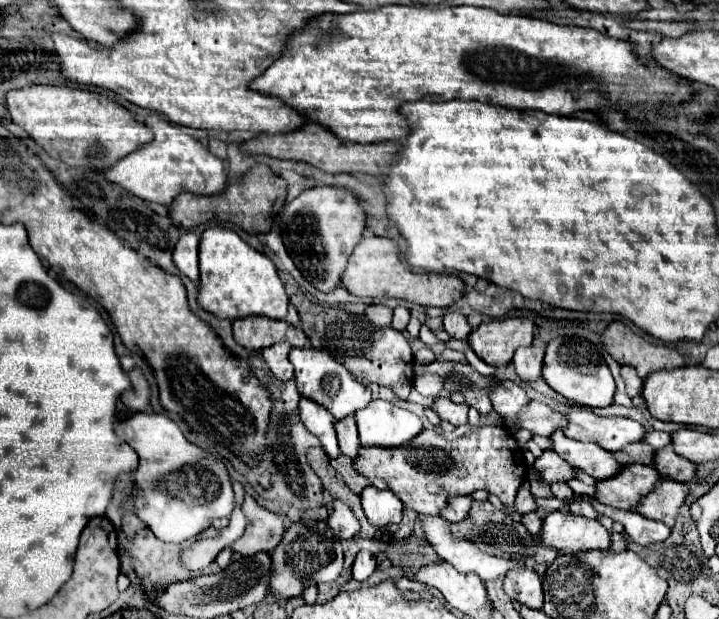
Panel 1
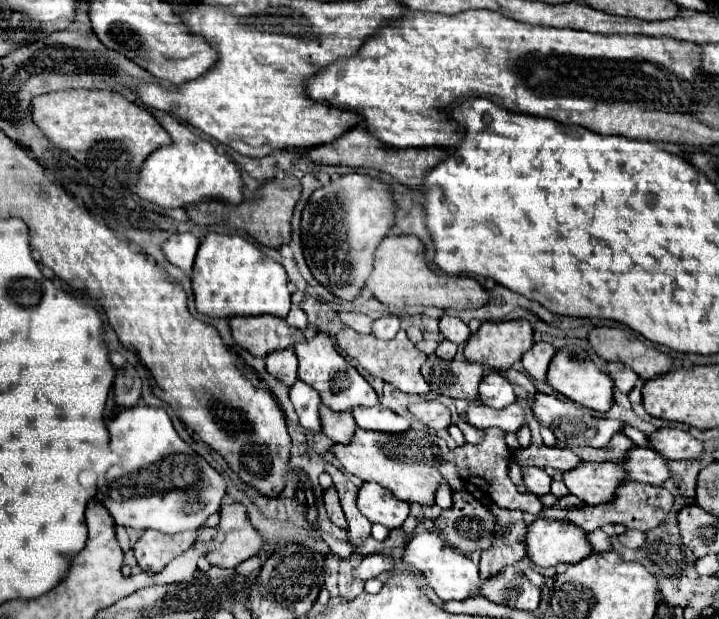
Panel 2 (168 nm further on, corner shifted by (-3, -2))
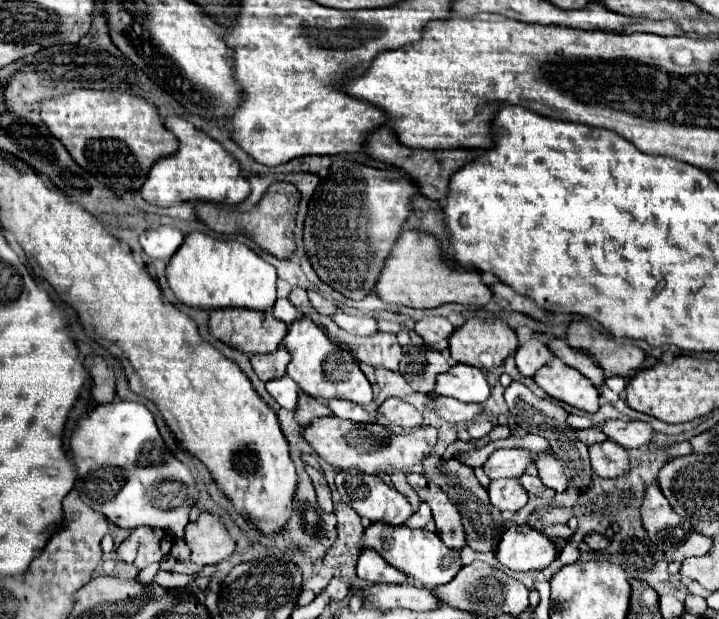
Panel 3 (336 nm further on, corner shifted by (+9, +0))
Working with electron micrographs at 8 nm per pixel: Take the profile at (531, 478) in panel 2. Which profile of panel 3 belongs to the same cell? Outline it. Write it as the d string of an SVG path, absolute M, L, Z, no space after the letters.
M498 479L498 481L490 481L488 495L490 495L490 491L492 491L490 503L494 507L498 507L500 511L518 511L528 501L528 493L518 483L518 479Z

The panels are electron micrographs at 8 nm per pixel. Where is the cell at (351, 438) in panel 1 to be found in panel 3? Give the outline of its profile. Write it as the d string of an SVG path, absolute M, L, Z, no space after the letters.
M300 393L298 405L296 405L296 409L294 409L294 417L296 417L296 421L298 421L302 427L310 425L312 419L316 419L316 417L326 417L326 415L332 415L332 411L328 409L328 405L326 405L324 401L314 399L314 397L308 397L306 393Z

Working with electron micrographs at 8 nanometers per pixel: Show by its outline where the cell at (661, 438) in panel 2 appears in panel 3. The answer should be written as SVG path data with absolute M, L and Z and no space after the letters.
M608 419L600 425L602 433L622 445L624 449L636 449L636 447L642 447L646 443L652 441L652 427L648 423L642 423L642 421L614 421L614 419Z

